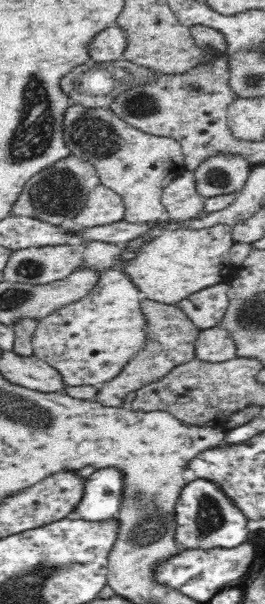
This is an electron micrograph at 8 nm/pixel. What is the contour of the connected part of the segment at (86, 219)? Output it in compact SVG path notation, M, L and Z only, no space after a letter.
M103 184L97 185L89 194L86 205L72 221L79 228L93 228L124 220L123 199Z

